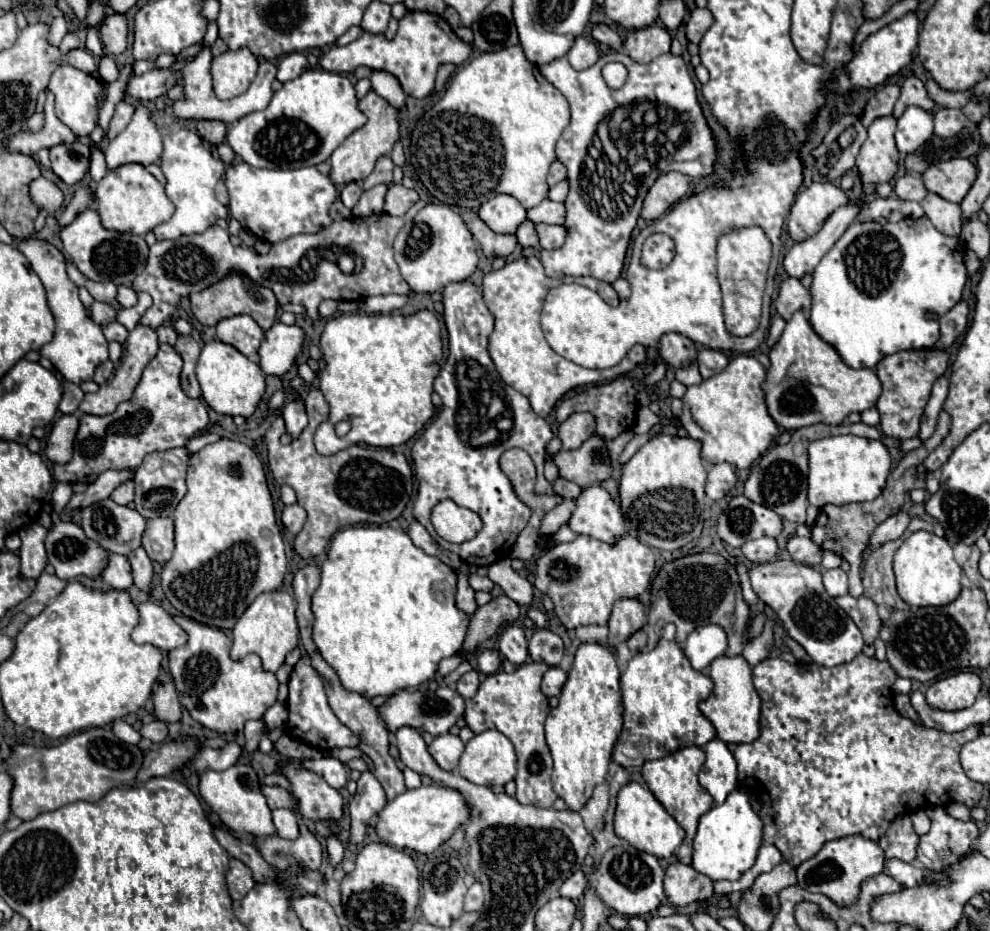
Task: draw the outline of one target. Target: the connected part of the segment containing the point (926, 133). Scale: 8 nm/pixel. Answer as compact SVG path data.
M906 107L896 121L896 145L902 155L914 153L932 137L932 115L920 107Z

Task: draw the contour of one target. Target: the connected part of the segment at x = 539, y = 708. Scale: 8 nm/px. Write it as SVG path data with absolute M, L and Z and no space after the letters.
M524 663L514 673L494 673L488 675L482 683L478 693L466 701L464 719L468 727L474 733L482 733L488 729L498 729L504 733L518 755L518 773L514 777L516 781L516 799L520 803L532 803L538 807L552 807L558 795L552 789L552 757L544 741L544 721L548 717L548 697L540 691L540 679L544 671L550 667L544 667L544 663Z

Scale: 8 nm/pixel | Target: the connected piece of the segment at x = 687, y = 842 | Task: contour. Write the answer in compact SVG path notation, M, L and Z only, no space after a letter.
M690 745L690 747L682 747L682 749L678 749L670 755L662 757L662 759L646 761L644 767L642 767L642 777L648 783L650 791L664 805L664 809L680 823L680 827L684 827L684 831L686 831L684 843L680 845L680 851L678 851L678 859L682 863L692 863L692 841L694 841L694 835L696 835L698 819L712 807L712 797L698 783L698 773L700 773L702 765L704 765L702 747Z

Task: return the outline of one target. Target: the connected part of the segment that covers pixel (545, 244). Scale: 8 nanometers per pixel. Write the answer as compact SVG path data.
M538 223L536 225L536 233L540 239L540 247L542 249L556 249L564 243L566 239L566 231L562 225L546 225L546 223Z

